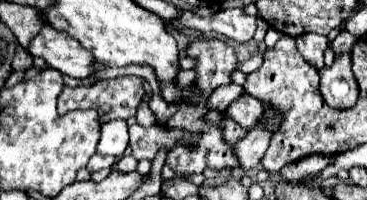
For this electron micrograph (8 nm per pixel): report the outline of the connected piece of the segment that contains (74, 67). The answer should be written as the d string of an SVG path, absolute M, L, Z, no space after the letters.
M44 25L40 33L32 39L30 53L34 57L42 57L50 67L70 77L84 79L94 73L94 55L68 33L56 31L50 25Z

